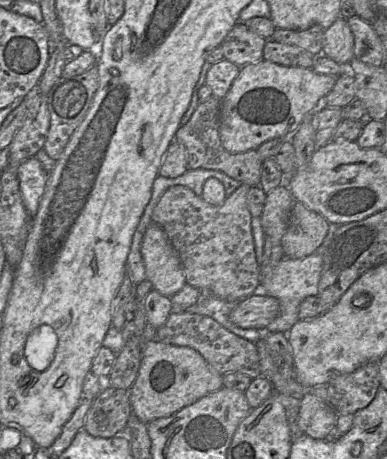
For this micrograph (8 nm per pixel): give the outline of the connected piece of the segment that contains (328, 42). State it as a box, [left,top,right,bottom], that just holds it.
[322,16,354,64]

